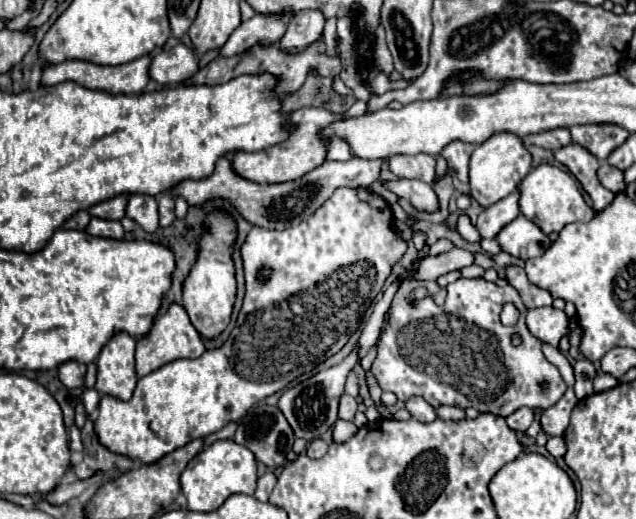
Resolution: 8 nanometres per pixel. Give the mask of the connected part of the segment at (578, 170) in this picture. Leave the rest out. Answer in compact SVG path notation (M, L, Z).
M571 143L567 147L561 147L555 151L555 159L559 163L563 163L583 185L583 189L591 195L593 199L593 209L601 211L605 205L611 203L611 199L615 197L615 193L607 191L597 177L599 171L599 159L595 159L595 155L591 155L587 149L579 147L577 143Z

